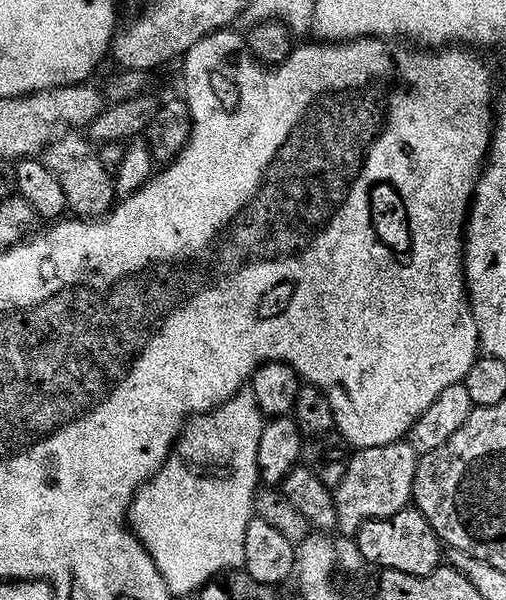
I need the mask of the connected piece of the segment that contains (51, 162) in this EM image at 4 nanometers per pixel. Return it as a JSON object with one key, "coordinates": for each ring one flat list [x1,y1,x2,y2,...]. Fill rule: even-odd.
{"coordinates":[[61,132,45,148,42,160,44,166,51,170,62,183,66,191,69,210,77,218,95,219,111,213,116,208,118,204,117,182,113,174,102,163,99,148,85,134,84,138,80,133,83,132]]}

